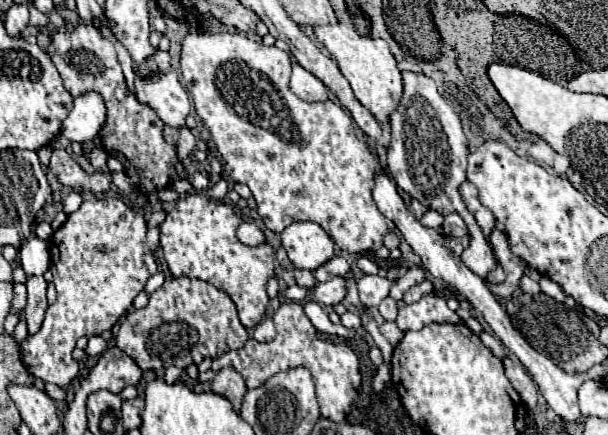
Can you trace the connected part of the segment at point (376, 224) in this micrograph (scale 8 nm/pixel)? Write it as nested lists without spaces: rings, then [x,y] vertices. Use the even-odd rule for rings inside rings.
[[[188,34],[182,42],[182,60],[180,60],[180,68],[182,68],[182,76],[184,76],[184,84],[188,88],[188,92],[192,94],[194,106],[198,116],[202,118],[202,122],[206,124],[206,128],[212,134],[212,140],[218,148],[218,154],[224,162],[224,170],[230,170],[230,178],[234,182],[242,182],[248,184],[248,188],[252,190],[252,196],[256,198],[258,204],[258,214],[264,220],[266,228],[270,228],[272,232],[282,232],[286,226],[290,226],[292,222],[316,222],[324,228],[326,234],[332,236],[332,240],[346,252],[374,252],[382,246],[382,238],[392,232],[392,222],[376,208],[376,202],[372,198],[372,188],[374,188],[374,176],[382,170],[378,154],[366,144],[366,140],[362,136],[358,136],[356,128],[354,128],[354,120],[352,116],[334,102],[324,102],[324,104],[308,104],[302,102],[292,90],[290,90],[290,74],[292,74],[292,60],[290,54],[284,50],[278,50],[276,46],[264,46],[258,38],[248,38],[246,34]]]

